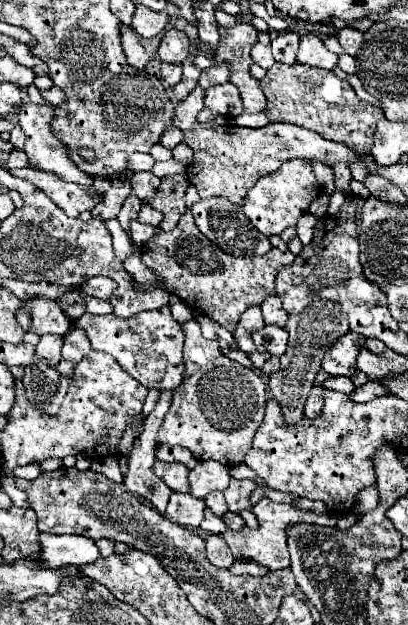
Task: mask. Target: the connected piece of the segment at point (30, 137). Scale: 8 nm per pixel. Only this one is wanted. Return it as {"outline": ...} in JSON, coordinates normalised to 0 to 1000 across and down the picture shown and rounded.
{"outline":[[[59,162],[54,171],[49,171],[49,181],[44,181],[44,197],[49,203],[59,206],[64,213],[64,235],[59,235],[59,245],[69,248],[69,258],[74,258],[74,267],[83,270],[98,270],[98,274],[118,274],[118,277],[132,277],[142,280],[147,286],[157,290],[172,290],[172,293],[186,293],[186,296],[206,296],[206,302],[216,302],[216,309],[225,309],[230,296],[225,296],[225,283],[221,280],[206,280],[206,274],[196,274],[167,251],[157,232],[127,219],[127,210],[123,210],[123,197],[127,194],[127,174],[113,171],[113,168],[88,168],[88,165],[74,165],[74,162]]]}

